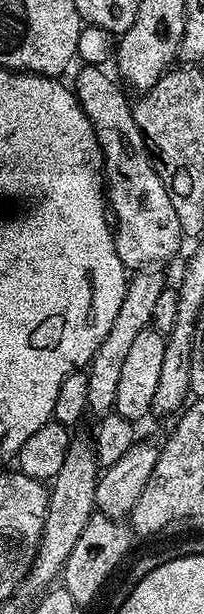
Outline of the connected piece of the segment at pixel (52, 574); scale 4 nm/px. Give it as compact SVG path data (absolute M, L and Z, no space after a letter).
M72 436L69 455L65 455L65 464L49 482L43 534L39 540L39 547L35 551L31 570L24 575L23 583L17 590L20 598L22 596L38 598L60 578L65 567L65 559L69 559L69 551L73 551L73 543L77 543L81 531L85 531L85 523L89 523L92 513L96 512L95 492L100 472L101 466L95 457L94 440L90 436Z

